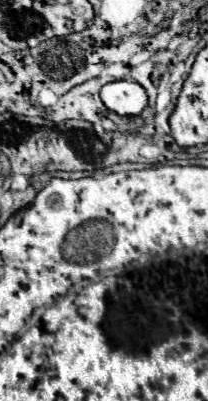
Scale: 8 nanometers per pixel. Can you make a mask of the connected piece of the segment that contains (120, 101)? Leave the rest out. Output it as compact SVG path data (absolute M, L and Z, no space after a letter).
M113 81L103 85L101 101L121 117L135 117L147 107L147 93L135 81Z

